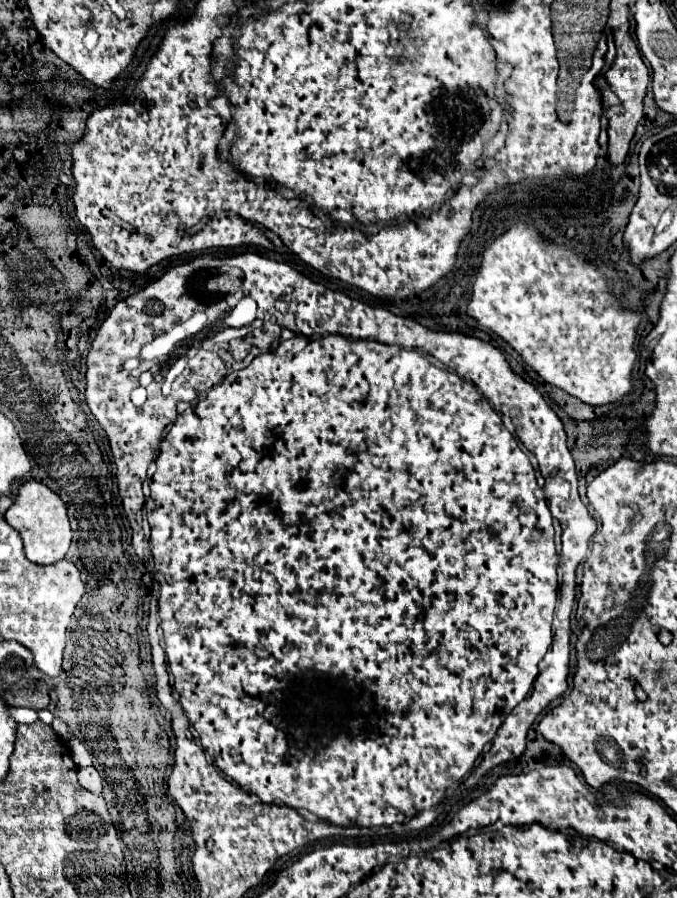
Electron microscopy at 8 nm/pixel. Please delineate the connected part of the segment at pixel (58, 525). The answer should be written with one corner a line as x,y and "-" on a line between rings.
39,481
23,483
19,487
19,493
13,505
7,509
5,519
15,531
19,531
25,545
25,555
29,561
37,565
49,565
49,563
61,561
67,555
67,549
71,543
67,509
65,509
65,503
47,485

